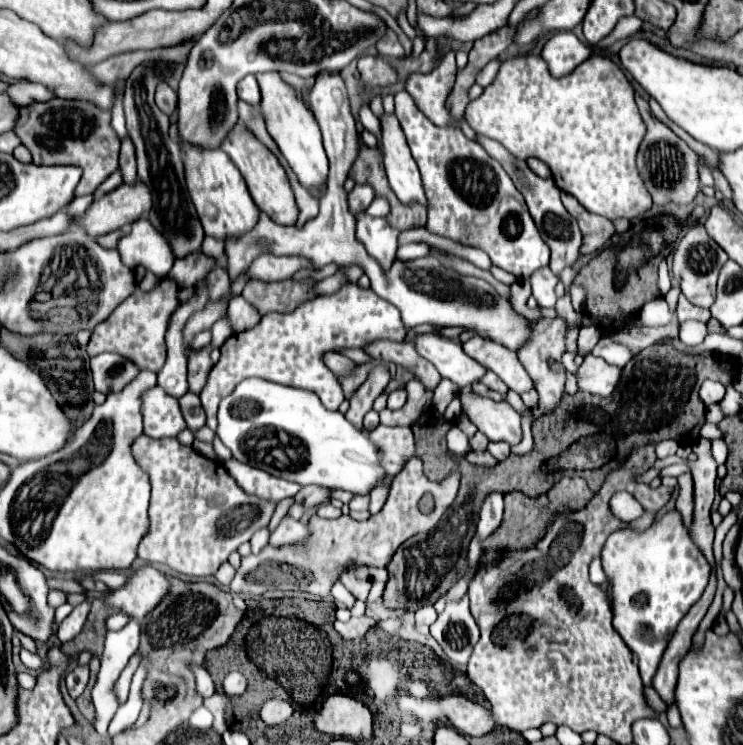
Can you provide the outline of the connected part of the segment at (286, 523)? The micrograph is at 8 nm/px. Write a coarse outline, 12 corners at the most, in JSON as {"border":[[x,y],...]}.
{"border":[[288,514],[270,534],[270,546],[302,542],[308,526]]}

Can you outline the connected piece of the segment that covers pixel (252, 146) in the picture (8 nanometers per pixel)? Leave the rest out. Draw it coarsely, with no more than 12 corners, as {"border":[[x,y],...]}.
{"border":[[242,122],[220,150],[274,222],[298,218],[286,170]]}

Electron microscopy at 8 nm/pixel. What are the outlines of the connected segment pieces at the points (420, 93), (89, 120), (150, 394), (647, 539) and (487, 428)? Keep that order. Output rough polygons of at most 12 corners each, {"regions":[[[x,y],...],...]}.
{"regions":[[[450,50],[436,70],[406,80],[416,106],[438,126],[454,124],[444,106],[454,86]],[[62,98],[22,108],[34,164],[84,170],[76,196],[118,168],[110,110]],[[160,386],[142,396],[144,432],[176,436],[186,428],[178,400]],[[678,510],[616,530],[612,624],[652,686],[710,566]],[[460,390],[462,412],[488,440],[520,442],[520,416],[508,402]]]}

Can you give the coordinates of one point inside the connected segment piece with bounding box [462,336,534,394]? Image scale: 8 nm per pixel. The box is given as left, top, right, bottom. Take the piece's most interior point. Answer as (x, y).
(504, 362)

